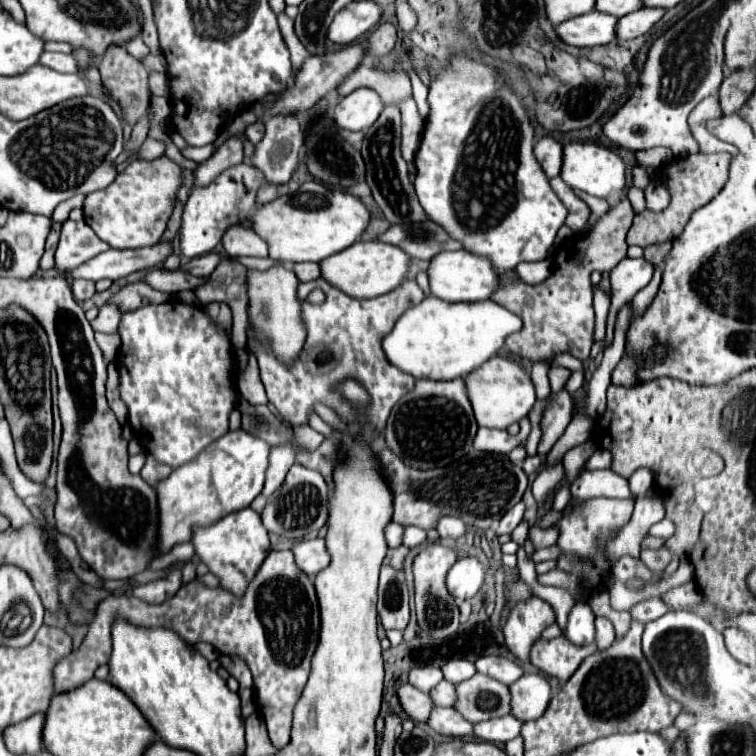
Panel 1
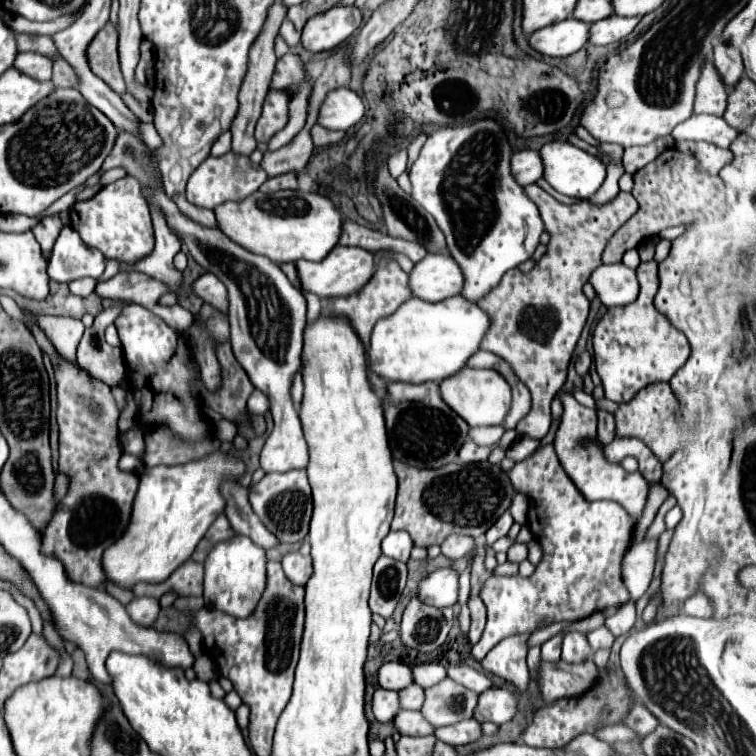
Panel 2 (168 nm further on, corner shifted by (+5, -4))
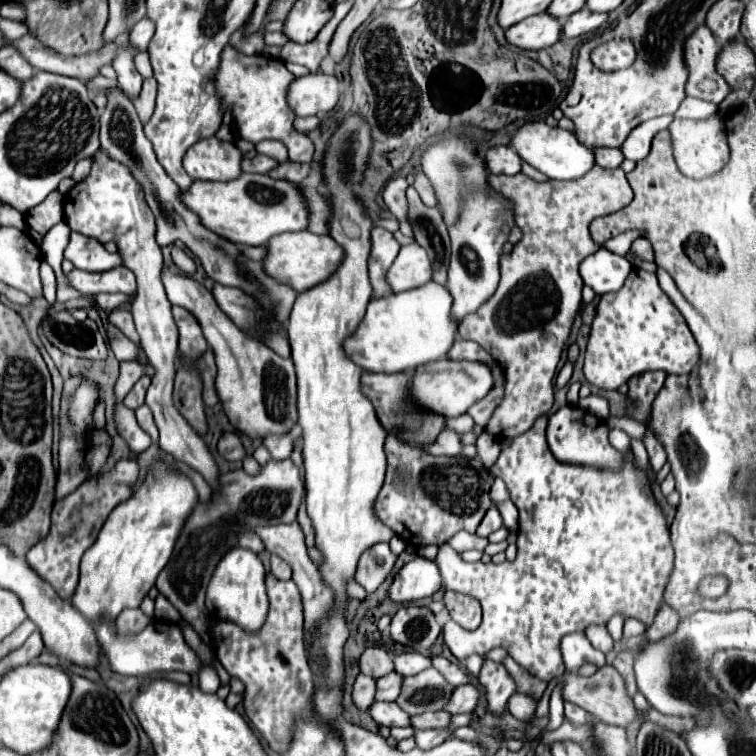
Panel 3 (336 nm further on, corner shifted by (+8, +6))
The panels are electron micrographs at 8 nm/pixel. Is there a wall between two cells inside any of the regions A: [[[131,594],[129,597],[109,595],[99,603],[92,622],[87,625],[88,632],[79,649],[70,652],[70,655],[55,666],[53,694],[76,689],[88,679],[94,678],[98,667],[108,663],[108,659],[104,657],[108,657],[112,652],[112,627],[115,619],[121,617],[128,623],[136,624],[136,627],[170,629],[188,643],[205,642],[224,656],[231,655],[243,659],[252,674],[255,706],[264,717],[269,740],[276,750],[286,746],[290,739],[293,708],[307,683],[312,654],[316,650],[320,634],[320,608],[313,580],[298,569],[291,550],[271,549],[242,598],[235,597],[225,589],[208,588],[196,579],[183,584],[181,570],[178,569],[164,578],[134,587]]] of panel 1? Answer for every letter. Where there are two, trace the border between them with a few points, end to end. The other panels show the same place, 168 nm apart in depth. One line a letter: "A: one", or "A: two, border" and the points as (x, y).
A: two, border (182, 583), (170, 598), (158, 603), (150, 603), (131, 595)

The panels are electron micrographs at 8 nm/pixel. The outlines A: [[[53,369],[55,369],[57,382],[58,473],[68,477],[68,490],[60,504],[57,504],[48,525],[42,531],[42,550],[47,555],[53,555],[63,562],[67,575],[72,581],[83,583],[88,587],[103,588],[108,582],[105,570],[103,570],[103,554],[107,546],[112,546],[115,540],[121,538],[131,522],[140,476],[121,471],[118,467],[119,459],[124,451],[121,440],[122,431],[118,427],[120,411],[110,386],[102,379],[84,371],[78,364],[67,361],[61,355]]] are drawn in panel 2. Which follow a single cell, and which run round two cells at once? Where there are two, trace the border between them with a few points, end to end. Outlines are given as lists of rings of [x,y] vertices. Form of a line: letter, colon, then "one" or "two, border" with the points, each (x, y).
A: one

